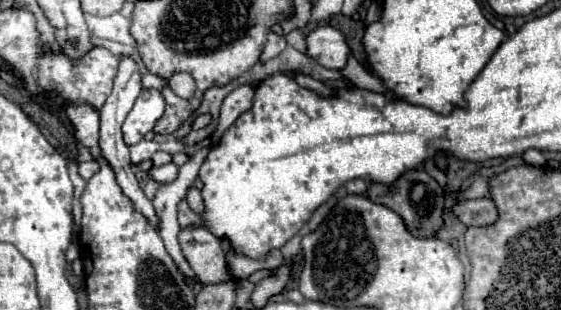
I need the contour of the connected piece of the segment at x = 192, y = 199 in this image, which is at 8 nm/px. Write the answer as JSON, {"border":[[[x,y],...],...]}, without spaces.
{"border":[[[189,187],[187,191],[187,203],[195,213],[203,211],[203,199],[201,199],[201,191],[197,187]]]}

